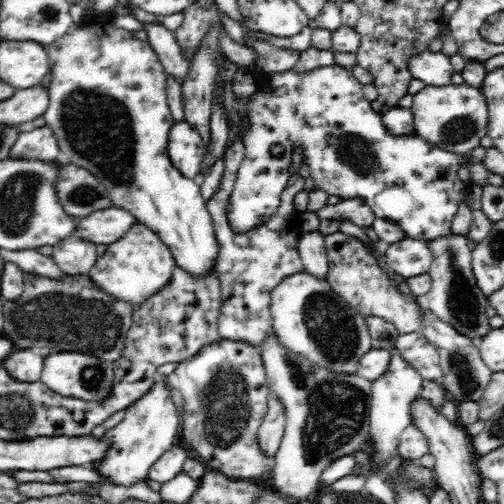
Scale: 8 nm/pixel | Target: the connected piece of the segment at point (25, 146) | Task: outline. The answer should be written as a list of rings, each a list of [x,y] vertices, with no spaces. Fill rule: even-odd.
[[[50,125],[29,126],[19,135],[18,141],[11,149],[10,157],[54,160],[61,158],[58,138]]]

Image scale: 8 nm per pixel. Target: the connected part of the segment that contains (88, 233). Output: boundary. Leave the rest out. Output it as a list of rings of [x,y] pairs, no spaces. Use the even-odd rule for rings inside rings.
[[[124,208],[98,210],[88,217],[78,220],[77,235],[96,244],[112,244],[122,240],[132,226],[140,224],[139,219]]]

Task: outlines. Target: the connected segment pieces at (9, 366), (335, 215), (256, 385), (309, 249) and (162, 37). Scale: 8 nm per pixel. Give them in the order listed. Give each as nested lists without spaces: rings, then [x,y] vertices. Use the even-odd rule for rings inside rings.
[[[17,349],[4,360],[3,367],[7,373],[18,382],[40,381],[44,358],[36,349]]]
[[[341,199],[336,206],[326,206],[320,210],[316,210],[316,217],[322,220],[348,219],[358,227],[373,227],[376,218],[372,208],[364,201],[364,199]]]
[[[221,339],[215,344],[204,346],[198,354],[179,364],[172,372],[175,386],[184,398],[185,416],[184,443],[194,448],[200,458],[204,458],[206,467],[216,470],[229,478],[242,481],[265,482],[270,485],[273,480],[275,463],[260,447],[258,430],[267,411],[269,389],[266,386],[266,371],[263,358],[256,347],[235,340]]]
[[[318,229],[302,233],[298,240],[298,251],[304,261],[306,272],[325,280],[328,259],[325,247],[325,235]]]
[[[148,21],[141,23],[141,28],[146,33],[146,41],[158,55],[166,72],[174,76],[179,82],[184,82],[184,76],[188,73],[190,58],[186,58],[181,51],[175,37],[175,32],[162,25],[162,22]]]

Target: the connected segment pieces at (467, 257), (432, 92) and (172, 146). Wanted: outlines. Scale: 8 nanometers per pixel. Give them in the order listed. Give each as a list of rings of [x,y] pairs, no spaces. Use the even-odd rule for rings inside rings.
[[[455,235],[430,240],[428,245],[434,251],[434,262],[430,266],[430,292],[419,296],[417,301],[422,308],[426,308],[437,316],[438,320],[455,328],[462,336],[473,342],[478,342],[492,330],[488,308],[488,297],[477,285],[473,268],[471,267],[471,251],[466,247],[467,236]]]
[[[468,82],[428,85],[427,88],[414,95],[414,105],[411,110],[415,117],[414,134],[422,136],[439,148],[446,148],[451,152],[469,156],[470,181],[483,189],[490,184],[487,167],[482,162],[473,163],[471,160],[474,148],[481,146],[480,140],[488,135],[488,125],[491,122],[491,111],[481,86],[476,88],[476,86],[470,86]]]
[[[178,120],[168,134],[168,155],[173,165],[189,179],[197,179],[201,172],[205,141],[185,120]]]

